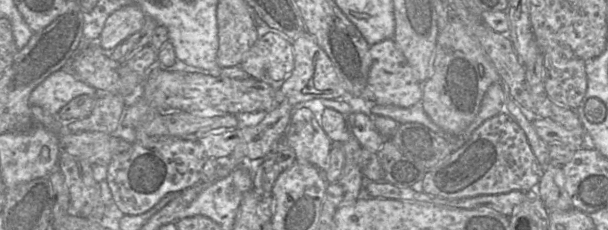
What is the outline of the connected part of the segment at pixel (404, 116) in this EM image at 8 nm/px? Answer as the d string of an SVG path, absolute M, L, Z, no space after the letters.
M421 102L408 108L372 104L371 116L389 117L395 120L398 124L420 123L447 140L448 134L427 116Z

